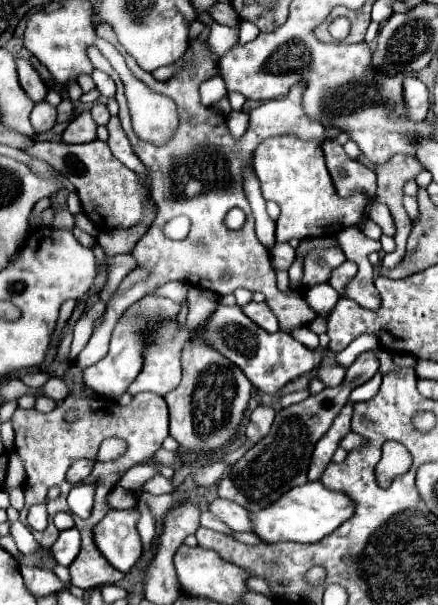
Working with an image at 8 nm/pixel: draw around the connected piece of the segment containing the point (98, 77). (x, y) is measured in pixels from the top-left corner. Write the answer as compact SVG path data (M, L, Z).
M94 71L94 73L92 73L92 79L94 79L96 89L100 91L100 95L104 95L104 97L108 97L108 99L112 99L112 97L116 95L116 83L114 83L106 73Z

